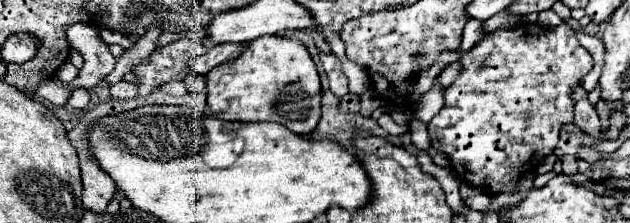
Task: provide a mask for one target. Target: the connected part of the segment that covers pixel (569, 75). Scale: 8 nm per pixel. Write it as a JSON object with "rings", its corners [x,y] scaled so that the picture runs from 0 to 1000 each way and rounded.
{"rings":[[[898,103],[886,121],[825,112],[771,148],[746,229],[730,256],[733,318],[714,390],[705,399],[705,480],[679,552],[686,659],[714,704],[721,767],[737,821],[759,848],[778,848],[778,874],[813,857],[813,830],[829,785],[844,776],[867,695],[886,650],[886,596],[895,552],[911,525],[911,399],[940,309],[943,274],[911,166]]]}

